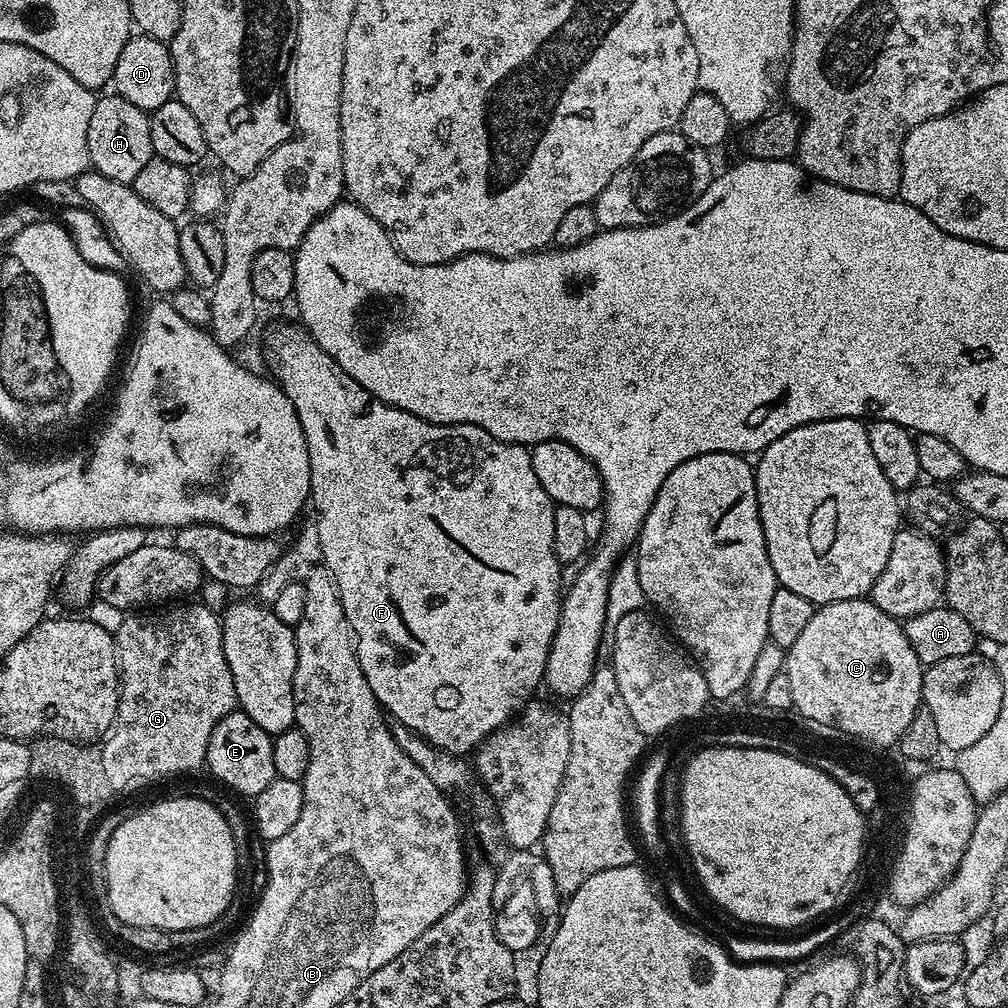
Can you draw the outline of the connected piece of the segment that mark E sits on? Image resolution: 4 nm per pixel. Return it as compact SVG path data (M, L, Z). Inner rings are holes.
M234 710L222 717L210 734L206 750L206 768L226 787L233 788L248 798L255 798L259 792L266 790L266 786L270 786L272 780L277 779L272 736L262 730L262 726L254 722L254 718L250 718L245 712Z

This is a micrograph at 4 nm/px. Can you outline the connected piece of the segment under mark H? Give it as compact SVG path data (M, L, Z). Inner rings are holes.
M101 95L94 106L94 114L90 114L90 126L86 126L89 165L106 174L106 178L114 178L114 182L132 185L142 166L154 159L148 117L149 113L134 106L134 102L126 102L126 98Z

